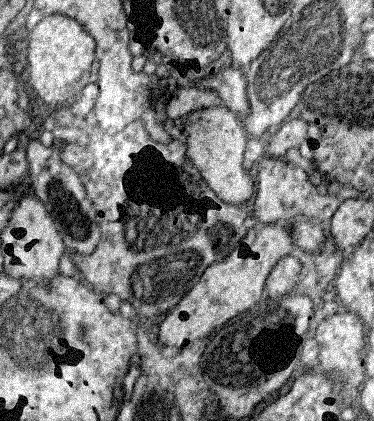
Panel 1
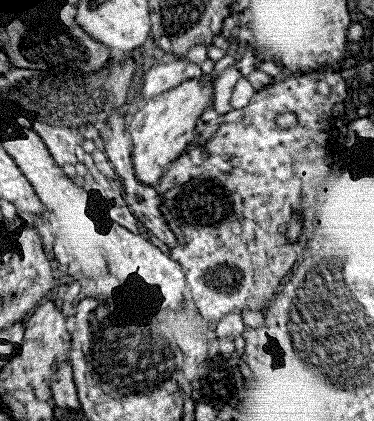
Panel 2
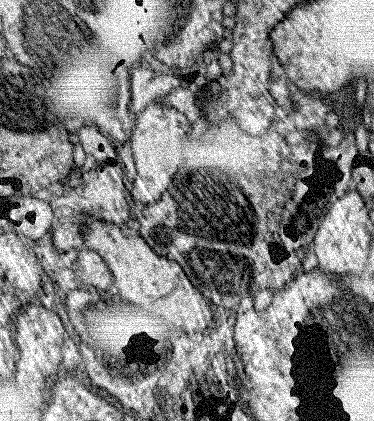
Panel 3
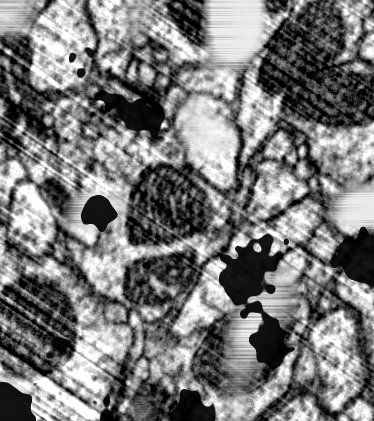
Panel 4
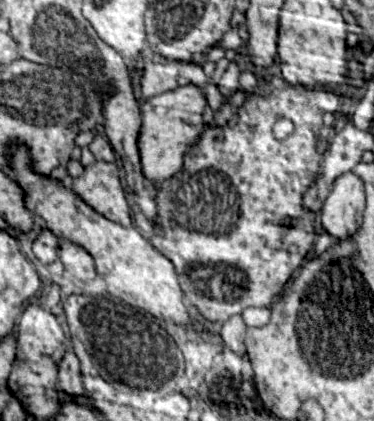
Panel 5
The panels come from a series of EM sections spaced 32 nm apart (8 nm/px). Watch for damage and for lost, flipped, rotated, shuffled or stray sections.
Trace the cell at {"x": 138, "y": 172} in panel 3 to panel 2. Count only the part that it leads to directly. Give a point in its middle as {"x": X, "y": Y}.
{"x": 162, "y": 132}

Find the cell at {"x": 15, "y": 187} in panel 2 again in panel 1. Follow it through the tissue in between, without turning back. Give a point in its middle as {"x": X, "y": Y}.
{"x": 351, "y": 223}

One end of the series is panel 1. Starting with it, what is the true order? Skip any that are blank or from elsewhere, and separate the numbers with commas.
1, 3, 4, 5, 2

